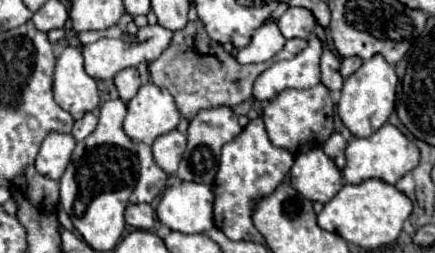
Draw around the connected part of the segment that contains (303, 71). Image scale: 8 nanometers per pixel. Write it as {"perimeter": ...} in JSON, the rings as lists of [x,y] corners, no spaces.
{"perimeter":[[[311,34],[309,46],[291,60],[279,60],[267,68],[253,86],[257,100],[273,100],[287,88],[311,88],[319,84],[319,58],[323,52],[321,40]]]}

